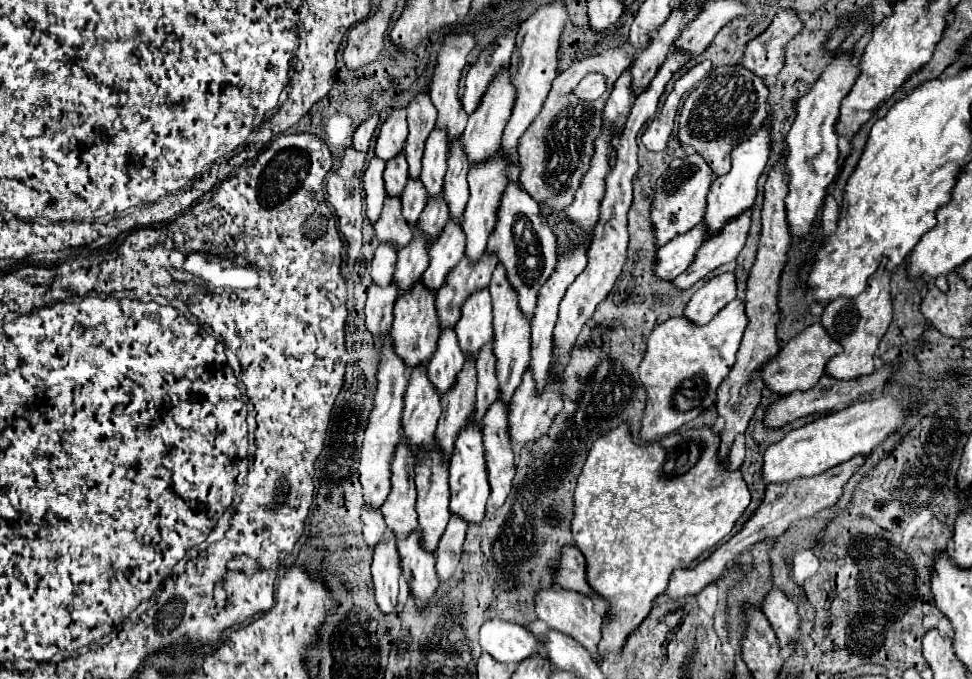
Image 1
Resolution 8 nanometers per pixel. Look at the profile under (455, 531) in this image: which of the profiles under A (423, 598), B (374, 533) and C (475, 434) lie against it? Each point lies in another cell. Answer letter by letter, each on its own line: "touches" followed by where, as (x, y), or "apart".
A: touches (435, 568)
B: apart
C: touches (461, 518)

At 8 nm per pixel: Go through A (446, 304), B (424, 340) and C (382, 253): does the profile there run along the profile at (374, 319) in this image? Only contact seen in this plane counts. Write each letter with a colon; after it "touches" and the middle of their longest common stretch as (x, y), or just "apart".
A: apart
B: touches (392, 314)
C: touches (381, 285)

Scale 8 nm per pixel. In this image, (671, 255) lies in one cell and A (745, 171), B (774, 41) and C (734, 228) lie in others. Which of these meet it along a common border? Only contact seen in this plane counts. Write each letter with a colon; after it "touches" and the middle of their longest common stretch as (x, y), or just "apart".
A: touches (705, 230)
B: apart
C: touches (690, 263)

